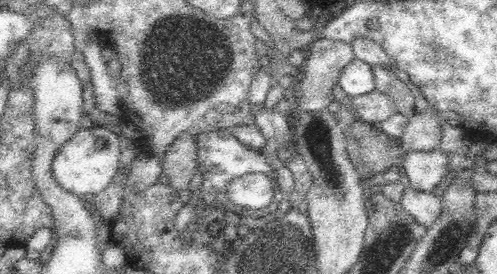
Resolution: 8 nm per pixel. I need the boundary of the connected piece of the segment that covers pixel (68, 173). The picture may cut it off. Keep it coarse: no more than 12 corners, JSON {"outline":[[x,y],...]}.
{"outline":[[81,126],[53,159],[55,180],[85,198],[112,185],[117,129]]}

